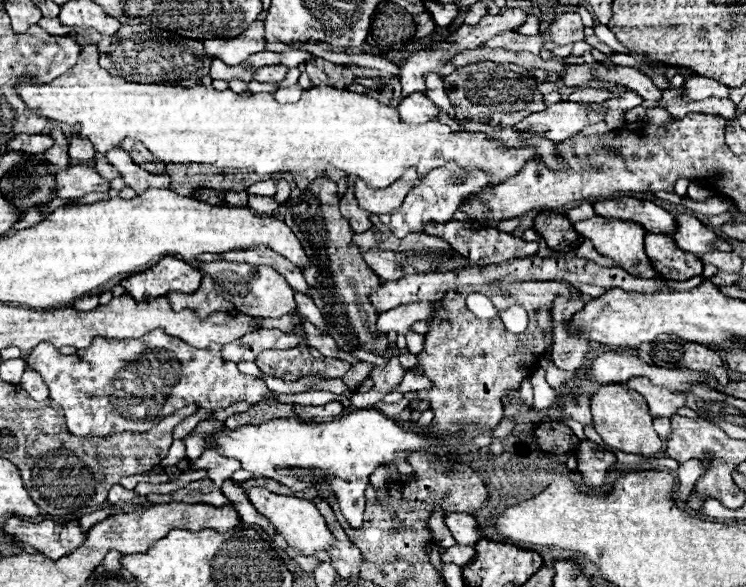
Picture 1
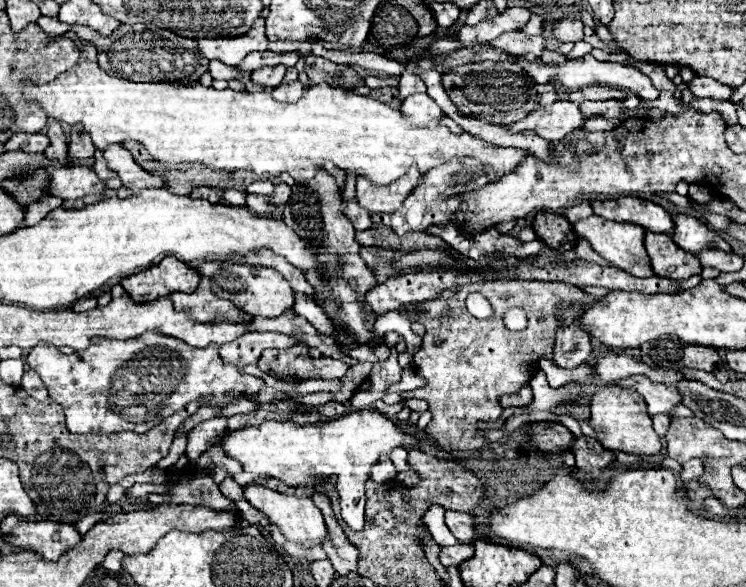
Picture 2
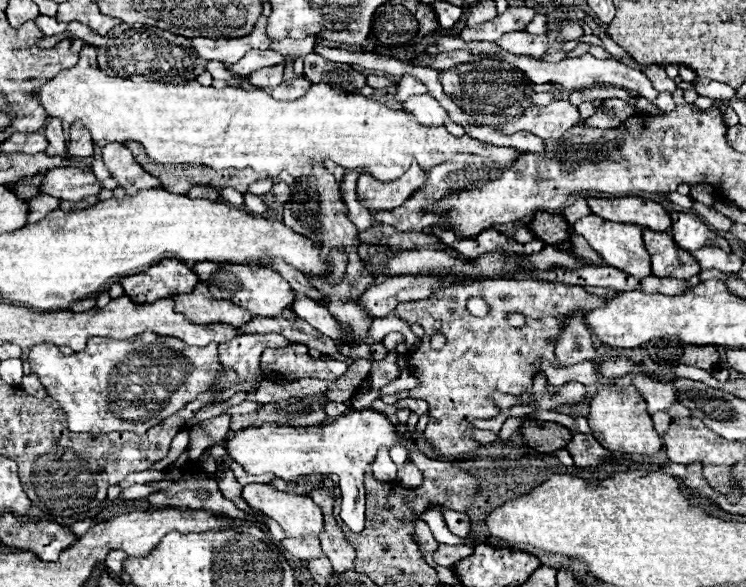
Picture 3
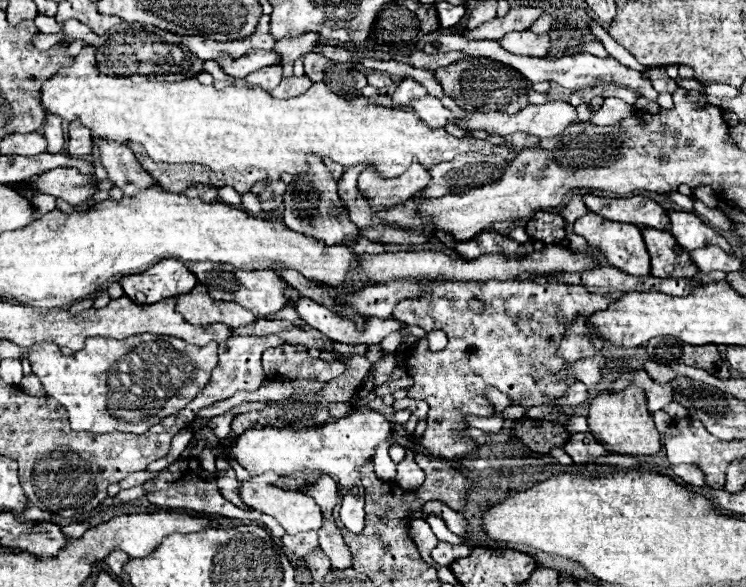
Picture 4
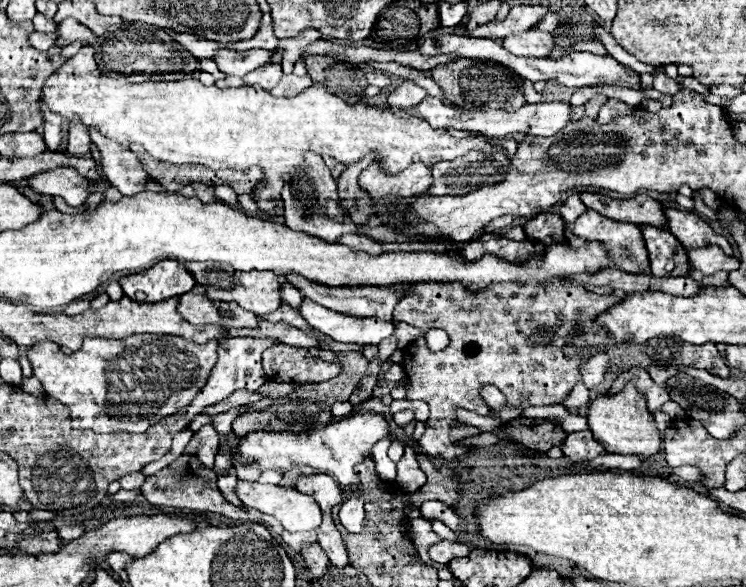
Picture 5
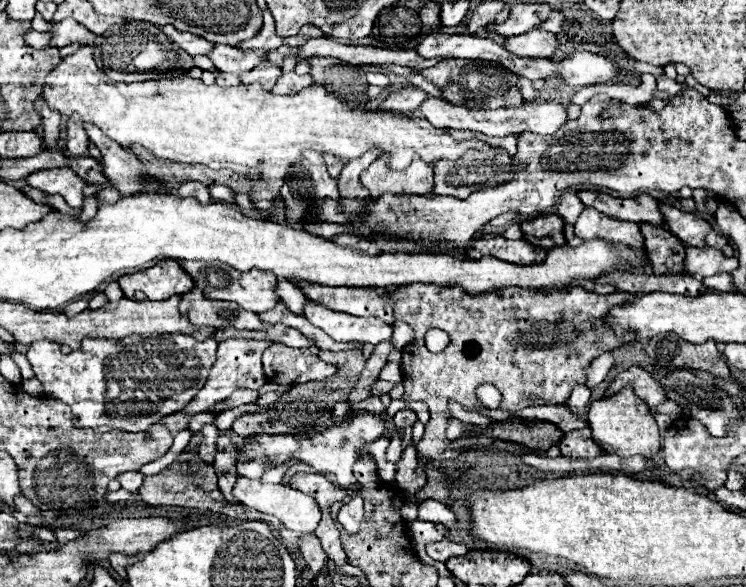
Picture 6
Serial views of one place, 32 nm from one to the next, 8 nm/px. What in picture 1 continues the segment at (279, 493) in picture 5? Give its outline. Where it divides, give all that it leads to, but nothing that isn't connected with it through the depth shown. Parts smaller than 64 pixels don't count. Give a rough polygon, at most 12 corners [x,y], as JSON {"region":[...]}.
{"region":[[250,488],[262,516],[304,556],[336,540],[314,502]]}

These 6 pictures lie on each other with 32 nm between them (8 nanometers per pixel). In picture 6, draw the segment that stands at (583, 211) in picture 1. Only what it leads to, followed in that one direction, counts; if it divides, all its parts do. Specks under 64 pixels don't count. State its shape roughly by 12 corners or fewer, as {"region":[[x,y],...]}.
{"region":[[566,190],[557,204],[557,214],[574,224],[584,204],[574,192]]}

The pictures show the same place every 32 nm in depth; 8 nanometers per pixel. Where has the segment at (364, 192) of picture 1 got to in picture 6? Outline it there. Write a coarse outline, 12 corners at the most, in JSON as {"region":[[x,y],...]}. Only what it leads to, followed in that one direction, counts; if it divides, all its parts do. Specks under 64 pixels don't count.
{"region":[[380,156],[360,182],[376,200],[384,194],[424,196],[432,166],[412,162],[394,172]]}

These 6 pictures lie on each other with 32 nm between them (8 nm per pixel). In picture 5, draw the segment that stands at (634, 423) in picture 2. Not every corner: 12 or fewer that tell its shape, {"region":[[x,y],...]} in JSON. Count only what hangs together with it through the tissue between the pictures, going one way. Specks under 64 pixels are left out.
{"region":[[636,386],[590,404],[588,426],[610,454],[652,456],[660,432]]}

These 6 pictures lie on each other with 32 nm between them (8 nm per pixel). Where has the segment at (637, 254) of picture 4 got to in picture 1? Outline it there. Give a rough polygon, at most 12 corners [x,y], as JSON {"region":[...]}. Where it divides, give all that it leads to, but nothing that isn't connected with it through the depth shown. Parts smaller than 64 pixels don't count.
{"region":[[616,218],[574,228],[600,254],[638,278],[656,278],[646,230]]}

